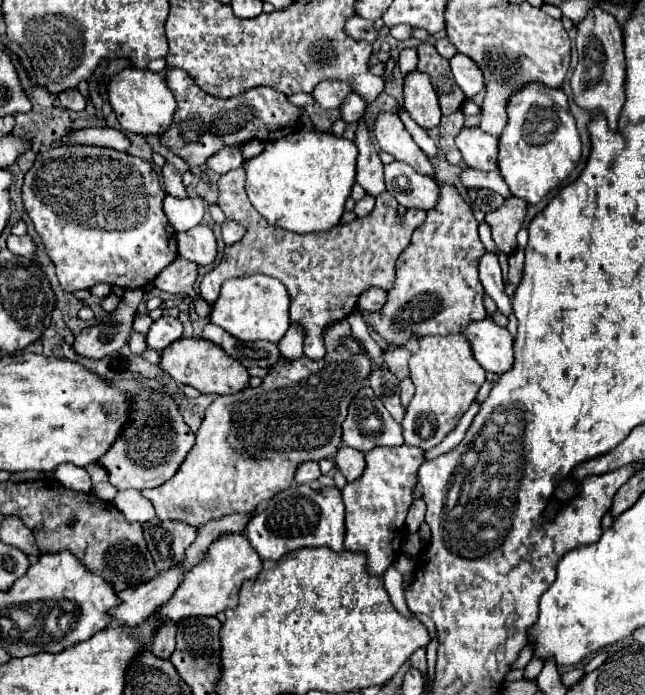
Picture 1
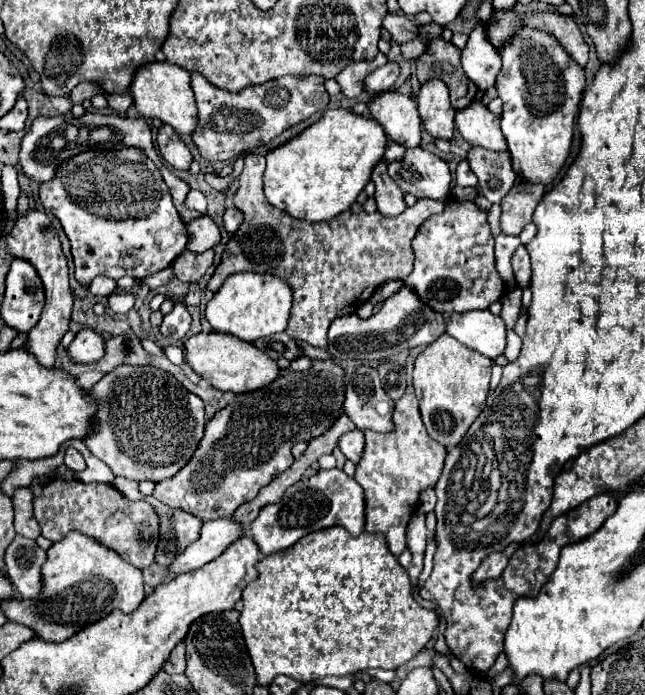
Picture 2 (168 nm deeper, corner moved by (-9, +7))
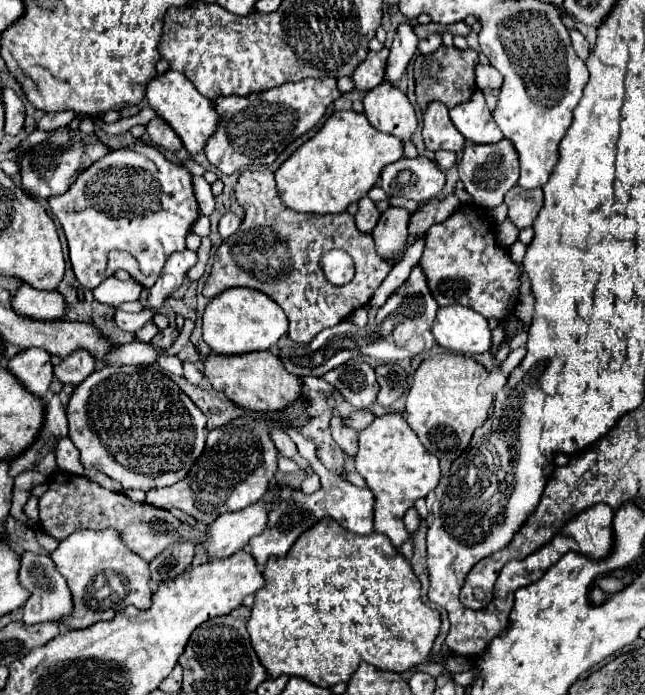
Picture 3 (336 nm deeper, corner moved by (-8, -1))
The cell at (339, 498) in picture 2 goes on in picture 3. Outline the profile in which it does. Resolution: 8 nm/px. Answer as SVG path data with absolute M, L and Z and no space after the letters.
M322 468L322 486L314 494L304 494L304 492L292 492L290 500L282 500L270 514L268 522L262 534L254 536L250 540L250 552L258 564L258 568L264 568L266 560L270 556L286 556L292 544L314 524L318 524L324 518L336 520L342 528L354 532L354 534L370 534L372 532L372 518L374 518L374 498L372 492L366 488L356 488L354 484L346 482L338 474Z

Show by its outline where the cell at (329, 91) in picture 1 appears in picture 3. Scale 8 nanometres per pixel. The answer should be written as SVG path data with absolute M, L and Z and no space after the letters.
M384 48L380 52L368 52L366 60L350 74L350 78L354 82L354 90L368 92L370 88L376 88L382 82L386 58L388 58L388 48Z

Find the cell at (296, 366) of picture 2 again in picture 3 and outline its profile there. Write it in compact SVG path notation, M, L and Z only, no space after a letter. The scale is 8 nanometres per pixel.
M350 360L350 364L330 370L322 379L330 382L348 404L360 410L368 410L376 402L378 382L374 378L372 366L368 366L364 360Z

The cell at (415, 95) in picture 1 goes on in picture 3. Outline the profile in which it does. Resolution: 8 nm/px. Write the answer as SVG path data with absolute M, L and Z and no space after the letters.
M432 102L424 112L424 144L428 150L452 150L460 152L464 146L464 136L456 130L450 120L448 108L444 104Z

